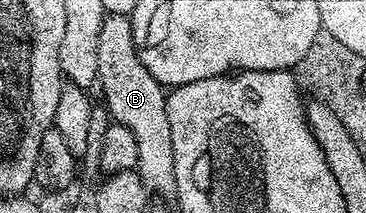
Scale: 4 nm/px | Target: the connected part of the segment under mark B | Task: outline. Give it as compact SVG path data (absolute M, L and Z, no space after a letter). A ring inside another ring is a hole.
M104 16L101 35L97 39L98 84L103 85L105 106L110 120L116 125L129 127L133 139L137 139L137 163L135 169L144 190L152 189L159 197L175 197L175 172L173 171L173 135L169 131L167 93L153 75L141 63L137 47L133 43L133 27L130 16Z

